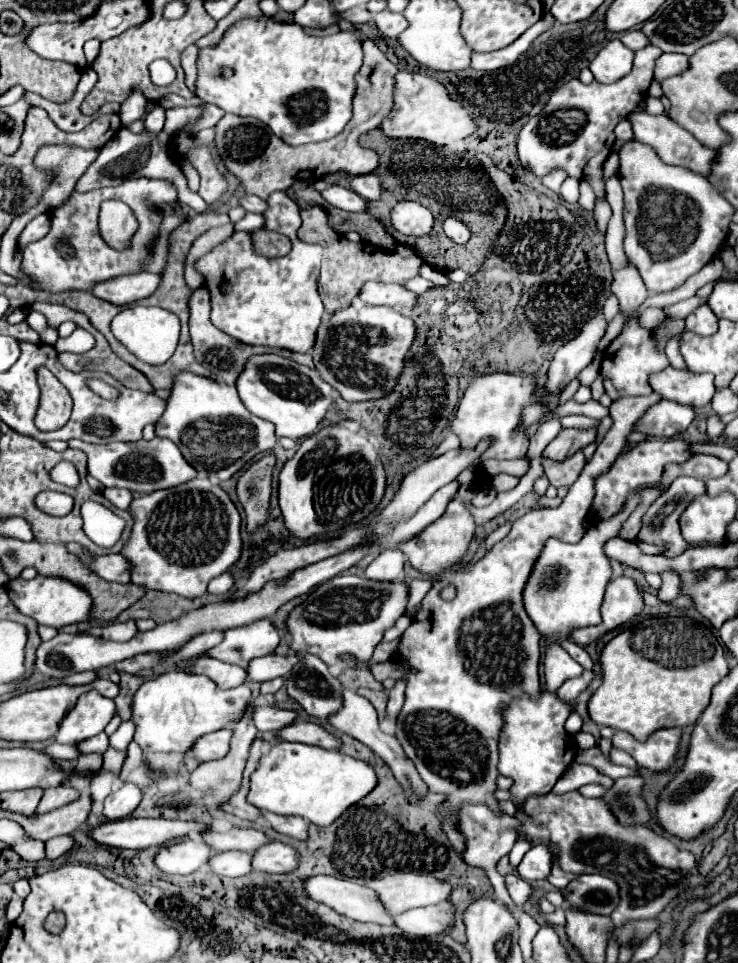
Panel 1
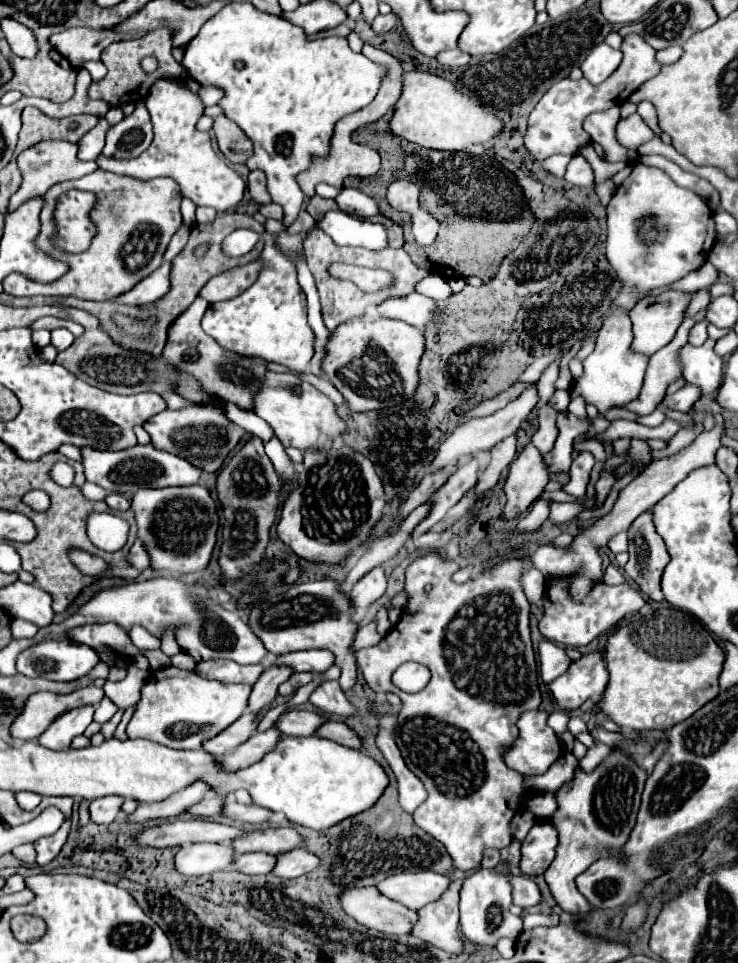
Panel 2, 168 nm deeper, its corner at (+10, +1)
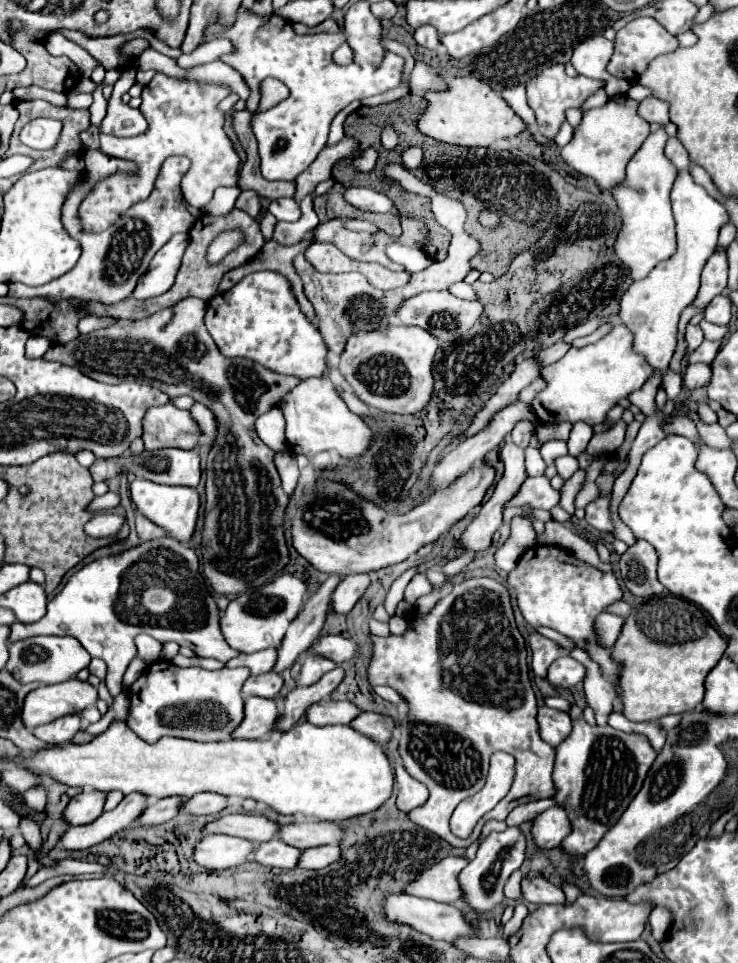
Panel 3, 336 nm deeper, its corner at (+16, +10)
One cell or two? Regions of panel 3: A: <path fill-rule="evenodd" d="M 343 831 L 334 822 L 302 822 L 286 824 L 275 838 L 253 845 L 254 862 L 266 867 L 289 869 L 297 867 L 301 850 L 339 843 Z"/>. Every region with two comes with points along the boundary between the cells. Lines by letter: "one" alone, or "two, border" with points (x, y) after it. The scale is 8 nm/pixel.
A: two, border (275, 836), (277, 839), (292, 845), (300, 851)

